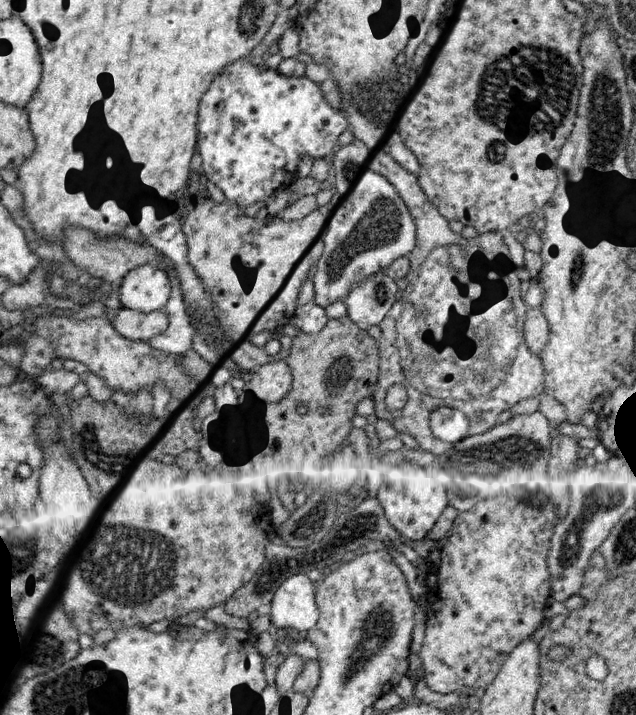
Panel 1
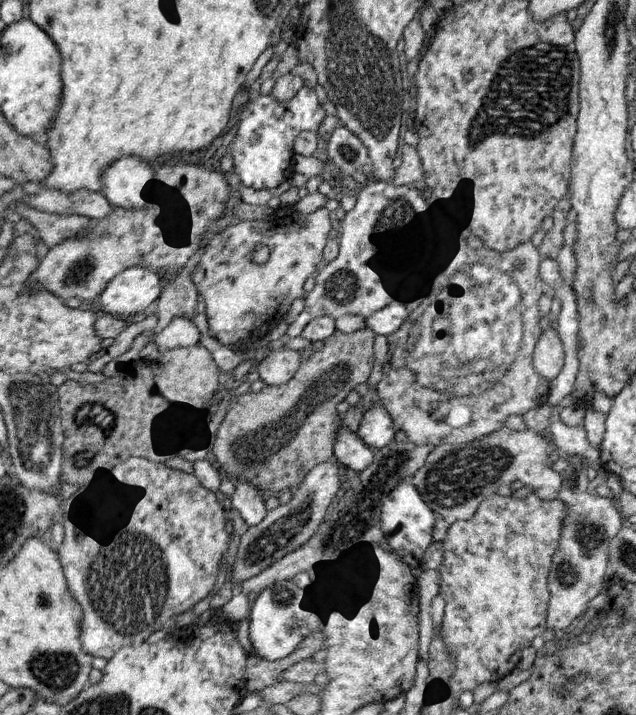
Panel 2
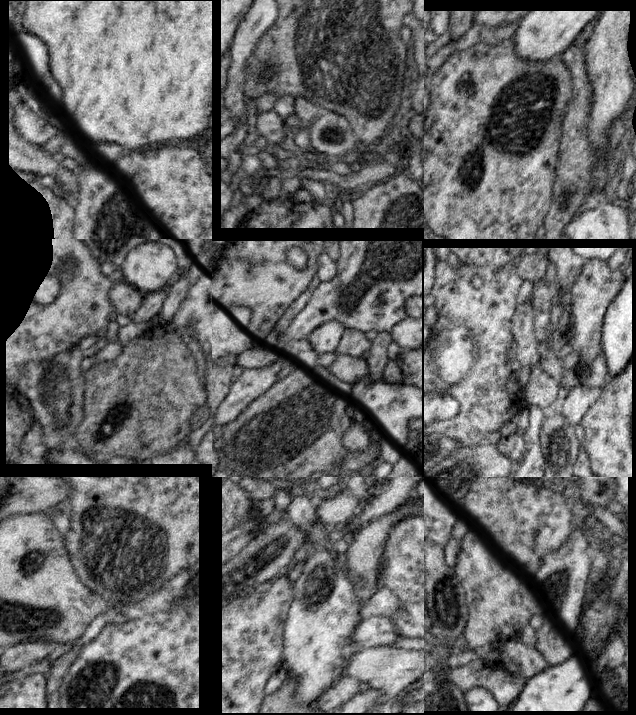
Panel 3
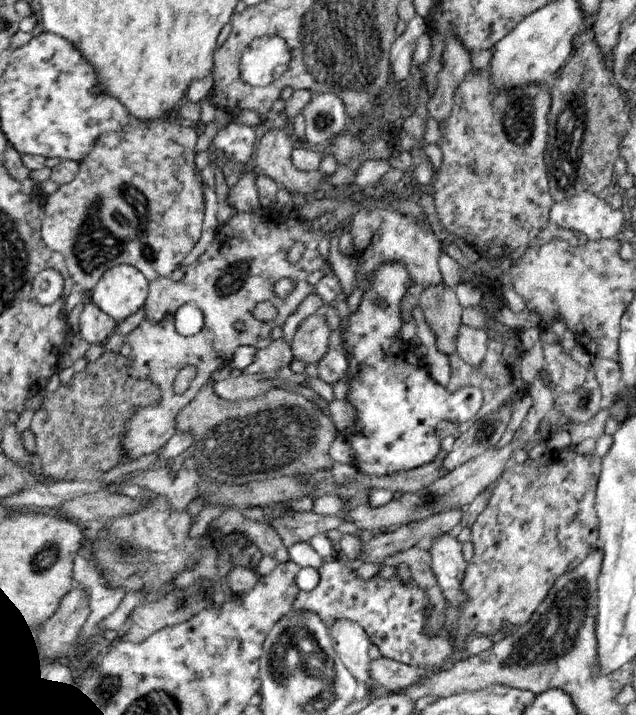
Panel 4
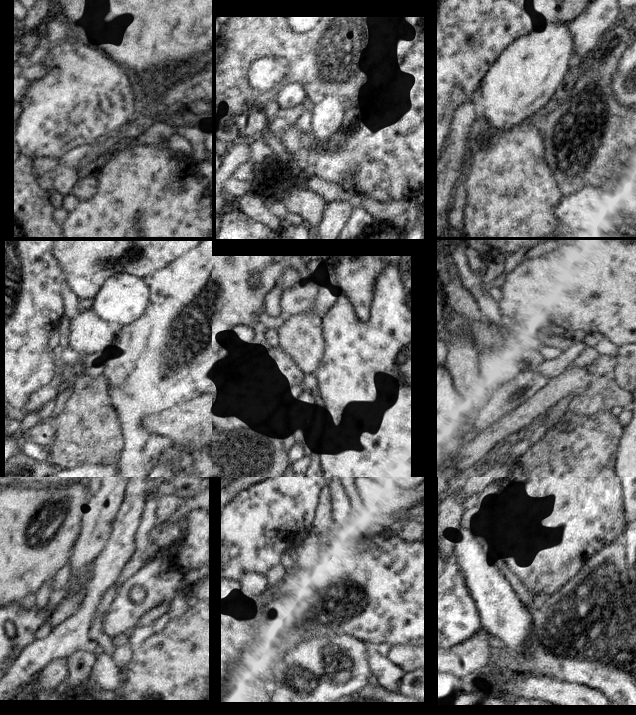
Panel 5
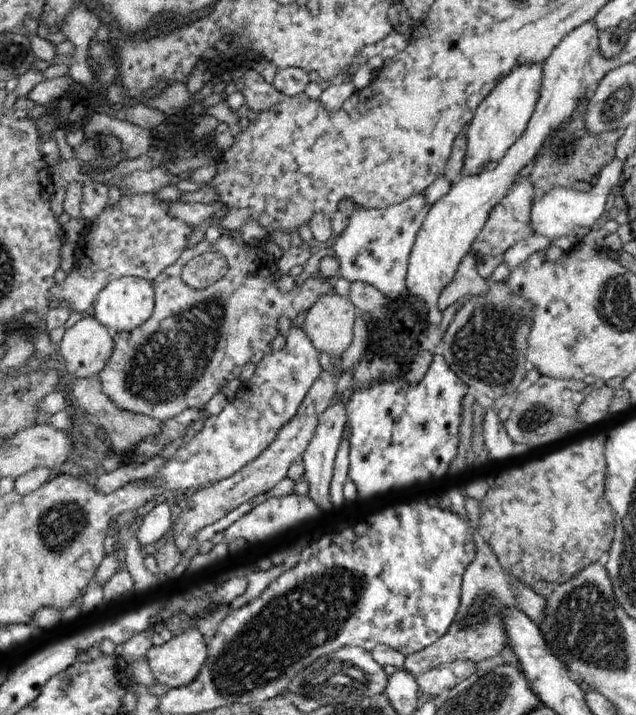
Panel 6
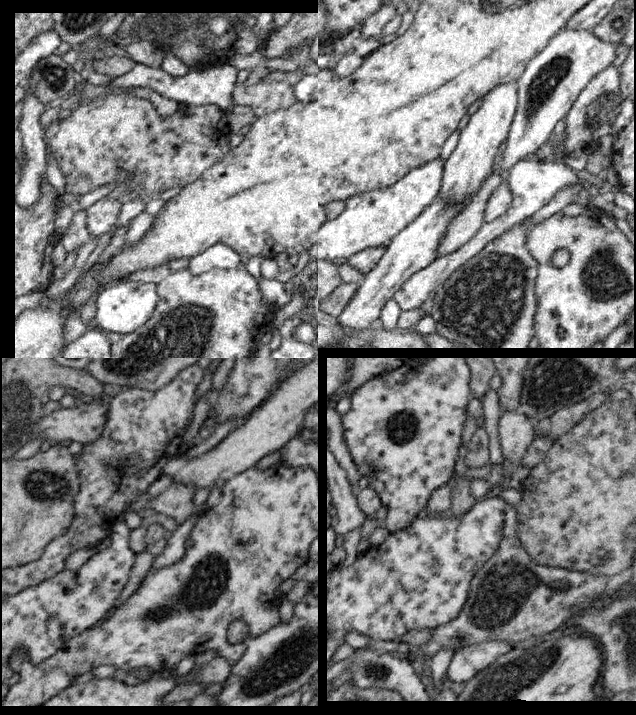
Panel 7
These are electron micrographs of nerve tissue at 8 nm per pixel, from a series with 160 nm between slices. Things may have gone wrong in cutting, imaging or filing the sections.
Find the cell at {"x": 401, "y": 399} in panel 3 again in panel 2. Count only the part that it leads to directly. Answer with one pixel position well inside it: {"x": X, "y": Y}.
{"x": 375, "y": 429}

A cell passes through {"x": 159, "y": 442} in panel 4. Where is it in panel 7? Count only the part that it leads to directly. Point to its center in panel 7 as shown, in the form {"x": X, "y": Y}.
{"x": 205, "y": 326}

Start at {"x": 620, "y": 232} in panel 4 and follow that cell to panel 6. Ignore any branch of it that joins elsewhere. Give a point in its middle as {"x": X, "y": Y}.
{"x": 560, "y": 211}

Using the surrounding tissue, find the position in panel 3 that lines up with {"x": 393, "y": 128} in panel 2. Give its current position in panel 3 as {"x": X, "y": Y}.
{"x": 398, "y": 120}

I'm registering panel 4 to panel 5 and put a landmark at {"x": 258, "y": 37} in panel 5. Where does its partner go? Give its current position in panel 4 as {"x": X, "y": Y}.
{"x": 258, "y": 10}

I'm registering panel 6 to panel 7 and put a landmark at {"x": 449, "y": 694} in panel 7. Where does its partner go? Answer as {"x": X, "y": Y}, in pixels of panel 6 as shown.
{"x": 440, "y": 706}

